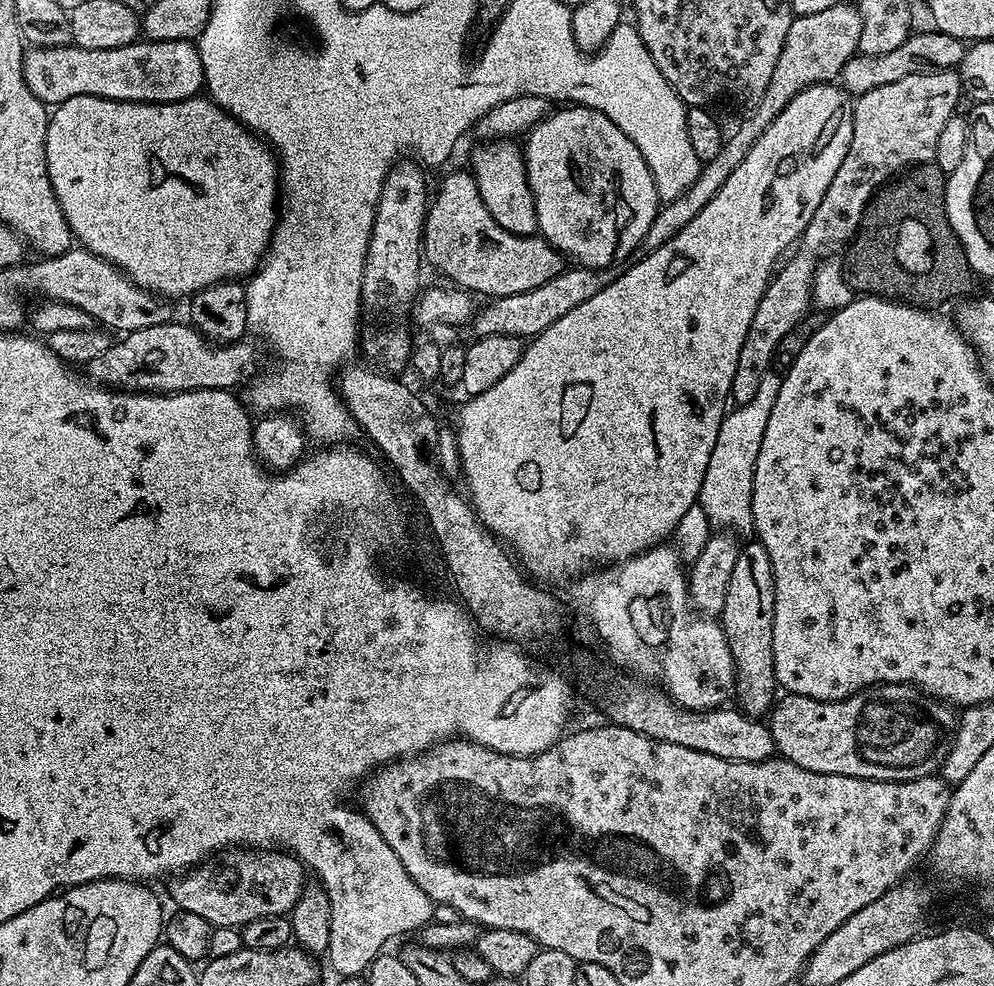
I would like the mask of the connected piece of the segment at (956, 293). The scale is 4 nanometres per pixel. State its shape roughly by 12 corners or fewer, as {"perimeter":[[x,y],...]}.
{"perimeter":[[946,174],[877,188],[843,253],[853,293],[959,301],[974,273]]}

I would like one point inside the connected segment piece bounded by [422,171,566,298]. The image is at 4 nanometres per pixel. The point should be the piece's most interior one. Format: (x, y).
(462, 239)

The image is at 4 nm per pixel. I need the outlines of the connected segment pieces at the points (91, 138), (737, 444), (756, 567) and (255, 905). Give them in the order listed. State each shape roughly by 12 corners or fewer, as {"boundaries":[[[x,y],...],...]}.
{"boundaries":[[[207,95],[55,105],[73,237],[165,298],[251,277],[278,160]],[[781,377],[718,426],[698,501],[713,529],[753,531],[754,466]],[[745,543],[718,623],[739,711],[760,718],[778,692],[774,570]],[[225,850],[177,875],[175,907],[213,928],[288,916],[306,869],[283,850]]]}

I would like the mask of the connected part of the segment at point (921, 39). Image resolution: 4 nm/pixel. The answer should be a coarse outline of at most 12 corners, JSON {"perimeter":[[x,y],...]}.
{"perimeter":[[913,31],[886,54],[857,54],[838,83],[855,98],[962,62],[965,41]]}

